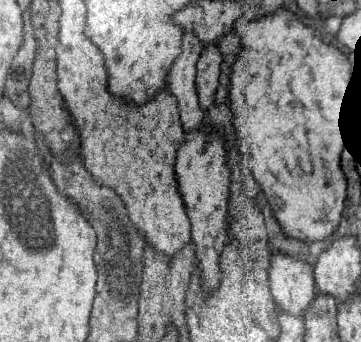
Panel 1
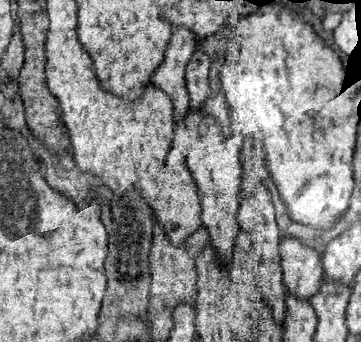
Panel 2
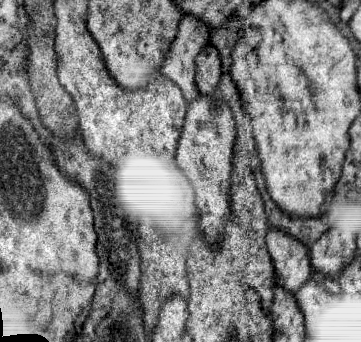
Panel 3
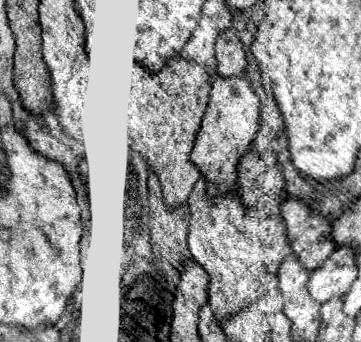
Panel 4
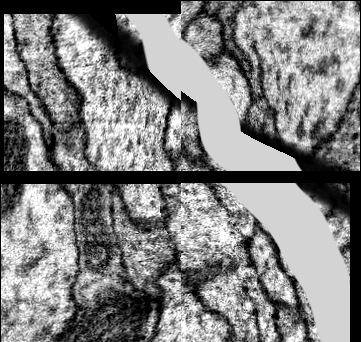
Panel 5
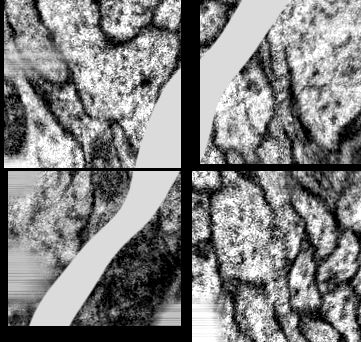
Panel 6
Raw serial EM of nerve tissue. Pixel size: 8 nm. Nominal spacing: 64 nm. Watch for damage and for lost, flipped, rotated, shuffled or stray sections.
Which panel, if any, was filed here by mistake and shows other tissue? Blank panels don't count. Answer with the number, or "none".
none

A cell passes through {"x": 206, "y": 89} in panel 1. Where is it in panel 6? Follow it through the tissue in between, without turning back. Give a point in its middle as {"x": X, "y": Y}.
{"x": 210, "y": 23}

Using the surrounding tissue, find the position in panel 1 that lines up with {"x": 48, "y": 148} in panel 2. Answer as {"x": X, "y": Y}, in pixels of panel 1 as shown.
{"x": 58, "y": 144}

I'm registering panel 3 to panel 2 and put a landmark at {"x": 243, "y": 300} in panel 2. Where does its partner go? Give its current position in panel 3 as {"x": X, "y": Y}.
{"x": 233, "y": 304}

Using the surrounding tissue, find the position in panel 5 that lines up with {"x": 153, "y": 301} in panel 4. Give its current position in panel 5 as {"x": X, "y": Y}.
{"x": 130, "y": 330}

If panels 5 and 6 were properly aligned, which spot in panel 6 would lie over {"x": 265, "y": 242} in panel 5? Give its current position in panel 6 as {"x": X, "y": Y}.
{"x": 304, "y": 271}

